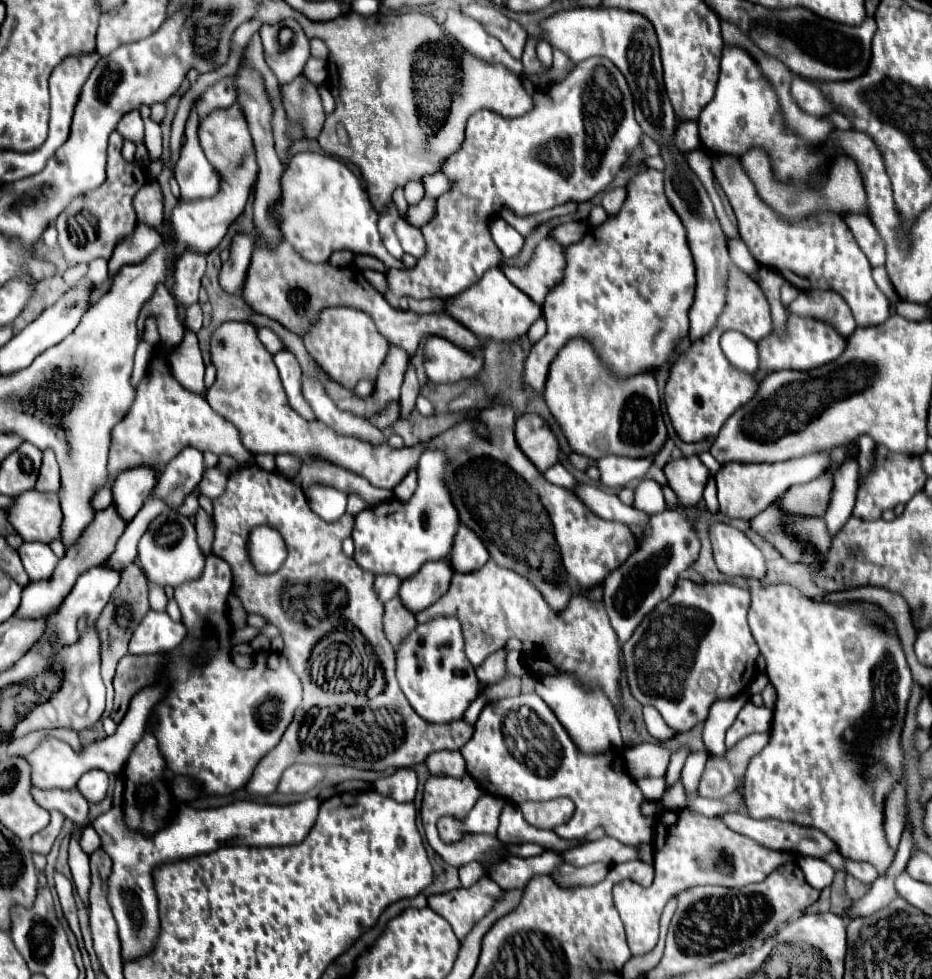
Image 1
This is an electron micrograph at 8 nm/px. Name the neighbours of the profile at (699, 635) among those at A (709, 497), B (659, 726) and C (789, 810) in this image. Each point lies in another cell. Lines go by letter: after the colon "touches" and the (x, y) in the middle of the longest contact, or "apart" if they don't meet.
A: apart
B: touches (662, 717)
C: touches (748, 623)

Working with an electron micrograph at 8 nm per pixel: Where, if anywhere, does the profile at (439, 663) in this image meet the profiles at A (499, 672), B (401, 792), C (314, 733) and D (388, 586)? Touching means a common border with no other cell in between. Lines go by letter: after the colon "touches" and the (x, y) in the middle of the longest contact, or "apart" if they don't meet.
A: touches (476, 675)
B: apart
C: touches (408, 701)
D: apart

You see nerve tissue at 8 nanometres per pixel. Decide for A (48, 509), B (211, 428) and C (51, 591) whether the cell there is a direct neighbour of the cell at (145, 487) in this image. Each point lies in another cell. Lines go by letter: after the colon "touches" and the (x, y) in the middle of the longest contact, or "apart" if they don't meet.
A: apart
B: touches (136, 467)
C: touches (118, 514)

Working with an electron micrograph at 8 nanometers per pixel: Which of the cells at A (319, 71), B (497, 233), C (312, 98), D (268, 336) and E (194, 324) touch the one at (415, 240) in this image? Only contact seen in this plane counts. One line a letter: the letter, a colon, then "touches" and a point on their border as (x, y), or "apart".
A: apart
B: apart
C: apart
D: apart
E: apart

